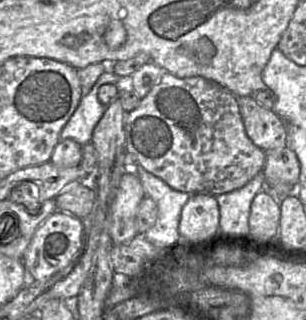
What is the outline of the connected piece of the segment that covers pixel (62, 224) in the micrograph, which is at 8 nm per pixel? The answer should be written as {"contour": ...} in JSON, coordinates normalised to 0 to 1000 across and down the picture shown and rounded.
{"contour":[[[183,659],[118,716],[105,750],[75,800],[75,822],[92,869],[144,884],[183,853],[229,841],[271,775],[268,691],[232,669]]]}

